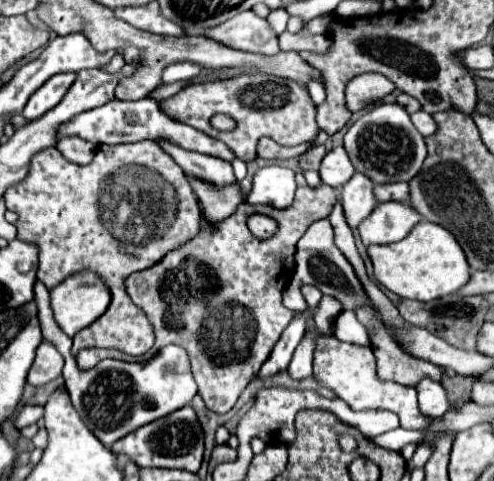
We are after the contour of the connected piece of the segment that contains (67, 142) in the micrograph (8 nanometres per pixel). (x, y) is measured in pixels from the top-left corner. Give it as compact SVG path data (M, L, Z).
M66 136L64 140L60 140L58 150L74 164L88 164L94 158L96 146L88 144L88 140L80 140L78 136Z

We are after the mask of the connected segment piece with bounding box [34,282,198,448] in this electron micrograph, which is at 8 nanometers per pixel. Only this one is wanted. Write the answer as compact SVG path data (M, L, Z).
M36 282L34 294L38 302L38 318L42 324L44 340L50 340L52 344L56 344L56 348L60 348L60 354L66 360L62 374L64 374L72 404L76 412L80 414L82 422L94 432L94 436L104 446L110 448L116 440L124 438L132 430L190 404L192 398L196 396L198 390L196 390L196 382L190 372L188 354L180 346L166 346L152 360L142 362L142 364L132 364L132 362L122 362L122 360L102 360L88 372L80 370L70 354L72 338L68 338L58 328L52 316L48 288L42 282Z

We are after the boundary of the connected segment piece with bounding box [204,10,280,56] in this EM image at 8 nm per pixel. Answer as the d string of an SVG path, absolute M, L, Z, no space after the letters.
M252 10L240 12L236 18L216 28L208 28L204 36L242 52L252 52L262 56L274 56L280 52L276 32L268 26L266 18L256 16Z

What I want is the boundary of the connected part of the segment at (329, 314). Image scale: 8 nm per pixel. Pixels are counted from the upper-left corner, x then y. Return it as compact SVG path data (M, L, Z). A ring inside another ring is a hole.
M324 296L320 306L318 306L318 312L314 316L314 322L318 326L318 330L326 336L330 336L334 332L334 318L338 316L338 310L342 310L340 302L332 296Z

